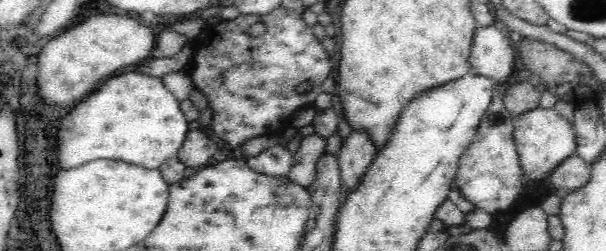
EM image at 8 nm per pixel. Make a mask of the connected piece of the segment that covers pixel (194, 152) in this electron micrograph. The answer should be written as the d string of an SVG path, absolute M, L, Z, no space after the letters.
M206 129L190 130L178 149L177 157L187 167L209 165L214 161L214 154L219 151L219 141Z

